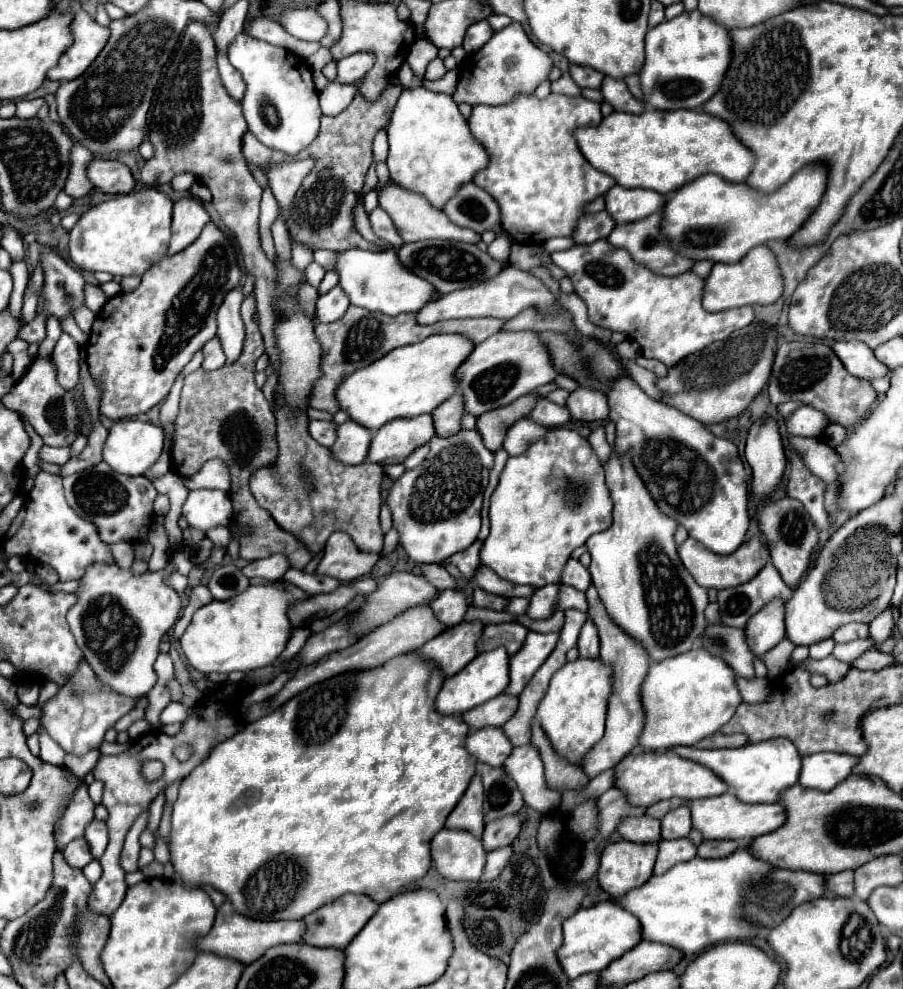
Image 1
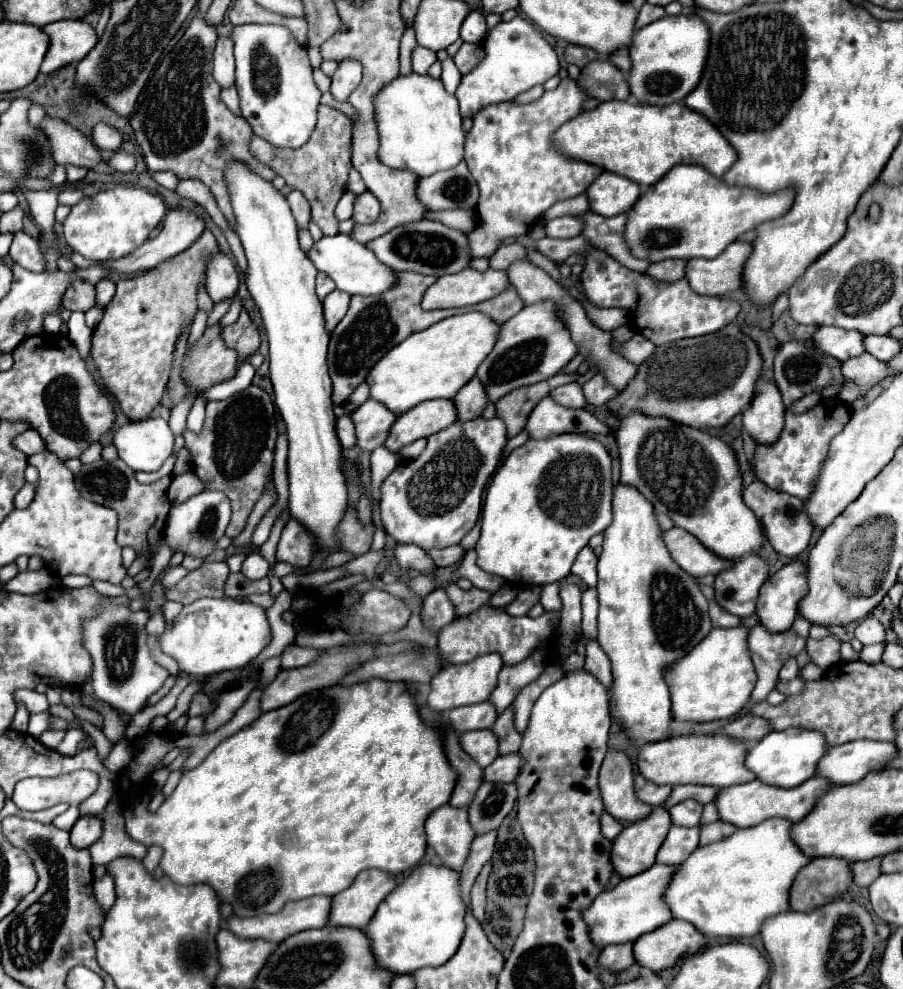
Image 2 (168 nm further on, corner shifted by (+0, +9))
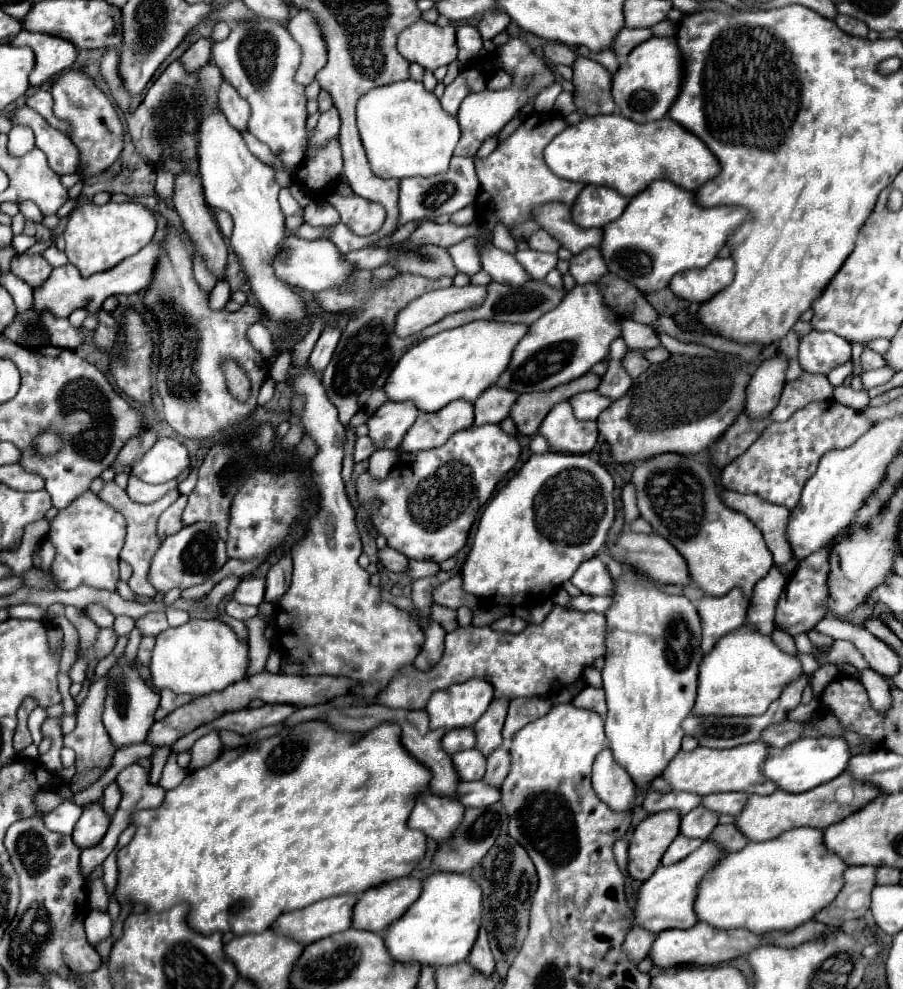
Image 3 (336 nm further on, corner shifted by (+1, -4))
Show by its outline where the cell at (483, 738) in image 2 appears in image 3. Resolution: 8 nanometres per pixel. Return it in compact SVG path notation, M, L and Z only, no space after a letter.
M477 748L461 750L459 754L453 754L451 760L453 760L453 766L455 766L459 778L465 780L465 782L481 780L481 778L485 776L487 758L485 758Z

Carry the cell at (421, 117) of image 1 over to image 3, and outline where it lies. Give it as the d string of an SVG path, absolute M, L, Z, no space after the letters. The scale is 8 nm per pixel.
M405 80L395 82L389 86L381 86L377 90L369 90L365 96L359 98L357 104L357 128L361 134L363 148L367 152L369 166L375 176L379 178L409 178L409 176L435 176L449 170L449 162L453 150L459 142L459 122L455 116L445 112L435 98L433 92L427 92L421 82Z

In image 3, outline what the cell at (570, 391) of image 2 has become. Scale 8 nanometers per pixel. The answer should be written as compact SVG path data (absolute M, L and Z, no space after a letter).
M581 392L567 400L577 420L597 420L597 416L611 404L609 398L601 398L597 392Z

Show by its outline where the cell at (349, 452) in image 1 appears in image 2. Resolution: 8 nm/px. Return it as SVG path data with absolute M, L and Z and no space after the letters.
M368 399L362 407L352 413L352 421L356 425L358 435L358 447L364 451L374 451L376 447L384 445L396 417L398 415L392 413L380 401Z

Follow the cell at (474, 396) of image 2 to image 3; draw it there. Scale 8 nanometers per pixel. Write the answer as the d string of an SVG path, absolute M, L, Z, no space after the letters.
M491 386L473 402L475 426L499 424L509 416L509 410L515 400L517 400L517 394L513 394L511 390L499 390L499 386Z

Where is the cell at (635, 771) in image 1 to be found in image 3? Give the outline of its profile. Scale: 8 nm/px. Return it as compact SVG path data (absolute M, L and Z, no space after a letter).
M761 742L717 750L717 748L695 748L691 752L679 750L669 766L651 782L651 788L657 792L691 792L699 796L717 794L717 792L753 792L753 794L771 794L777 790L773 782L769 782L761 774L761 764L767 756L765 746Z

